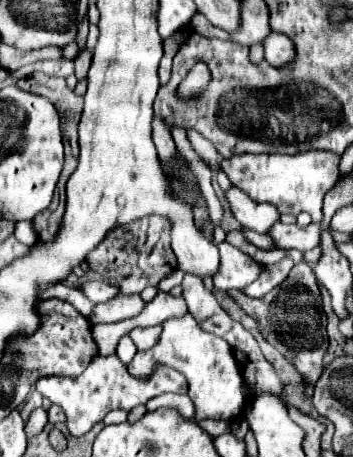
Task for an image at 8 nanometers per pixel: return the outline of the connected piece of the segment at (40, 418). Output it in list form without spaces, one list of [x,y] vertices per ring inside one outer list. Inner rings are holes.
[[[35,409],[29,417],[29,421],[25,423],[25,433],[27,433],[27,439],[33,437],[33,433],[41,433],[41,429],[47,425],[47,411],[43,409]]]

